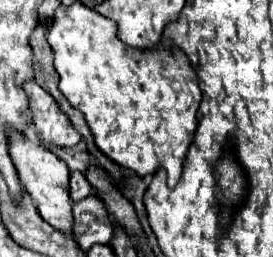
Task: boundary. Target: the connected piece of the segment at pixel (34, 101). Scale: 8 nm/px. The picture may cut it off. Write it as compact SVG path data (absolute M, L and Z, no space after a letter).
M34 80L24 82L24 92L28 96L28 106L32 112L32 122L40 132L40 138L46 146L74 146L76 130L70 118L60 110L56 100Z

